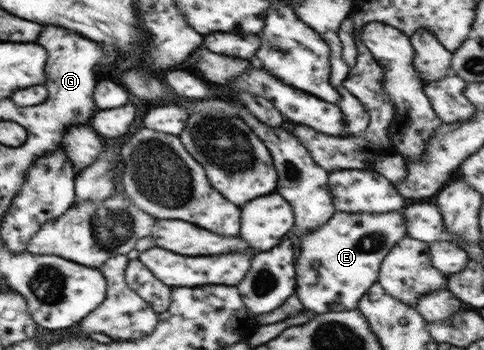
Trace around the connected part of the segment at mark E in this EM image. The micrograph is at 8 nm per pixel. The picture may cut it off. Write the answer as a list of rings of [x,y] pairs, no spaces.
[[[404,211],[386,213],[336,213],[313,234],[300,237],[300,256],[294,259],[297,278],[297,296],[303,302],[305,310],[319,314],[357,309],[359,299],[373,284],[378,282],[380,264],[387,252],[402,238],[408,236],[405,227]]]

